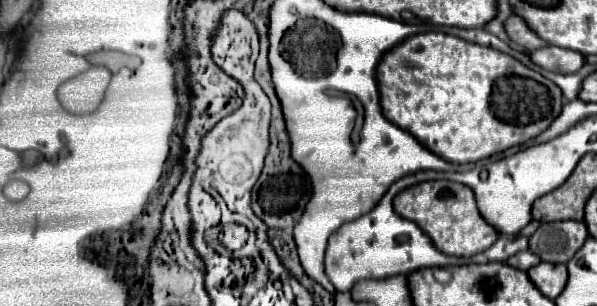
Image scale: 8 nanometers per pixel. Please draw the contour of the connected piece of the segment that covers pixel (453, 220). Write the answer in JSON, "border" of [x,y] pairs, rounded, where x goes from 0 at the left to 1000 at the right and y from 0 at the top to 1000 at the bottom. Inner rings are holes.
{"border":[[[712,592],[675,618],[658,650],[662,696],[668,709],[692,722],[715,775],[725,788],[729,814],[749,833],[786,840],[812,820],[836,775],[832,755],[812,729],[796,670],[796,637],[786,611],[762,592]]]}

